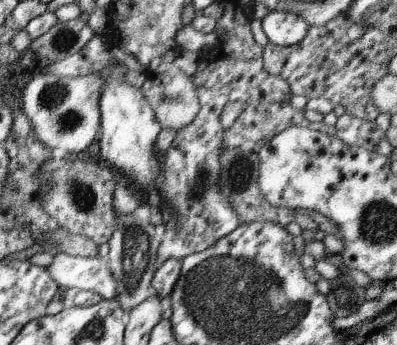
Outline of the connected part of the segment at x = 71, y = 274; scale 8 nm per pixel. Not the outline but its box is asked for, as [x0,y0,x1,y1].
[45,252,115,300]

